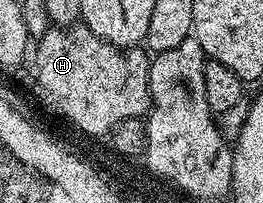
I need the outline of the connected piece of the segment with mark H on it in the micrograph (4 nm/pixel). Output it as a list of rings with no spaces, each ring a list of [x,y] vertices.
[[[86,25],[51,26],[37,40],[34,55],[48,91],[48,105],[88,131],[100,133],[122,117],[143,118],[153,104],[149,56],[138,47],[122,50],[100,39]]]

